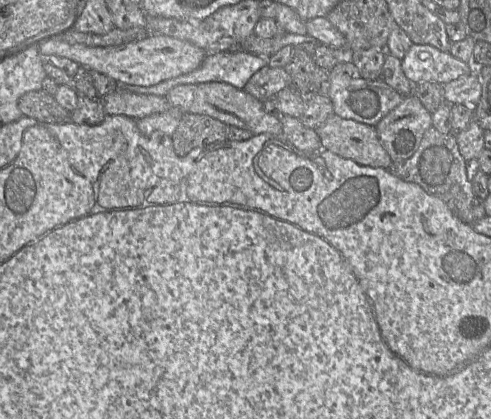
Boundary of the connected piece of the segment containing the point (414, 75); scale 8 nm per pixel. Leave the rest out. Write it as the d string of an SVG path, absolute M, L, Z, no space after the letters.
M412 44L404 58L401 60L402 70L412 84L432 82L445 85L459 77L474 72L472 63L463 62L452 56L449 52L442 52L431 45Z

